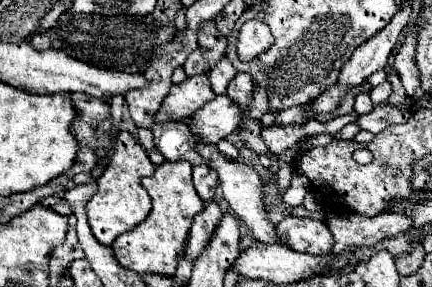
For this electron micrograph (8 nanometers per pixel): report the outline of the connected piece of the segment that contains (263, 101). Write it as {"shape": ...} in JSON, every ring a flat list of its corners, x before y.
{"shape":[[256,86,256,88,254,88,252,108,248,110,248,120,252,120,252,118,260,120,266,112,268,112,268,96,266,96,266,90,264,90,262,86]]}

